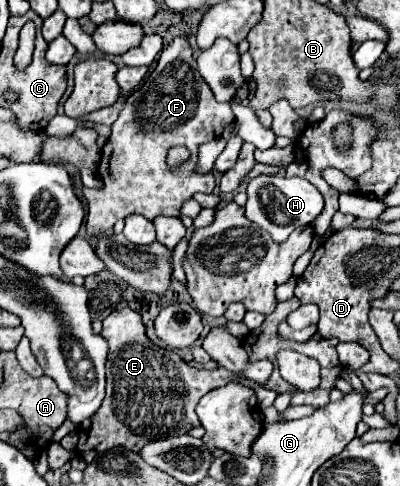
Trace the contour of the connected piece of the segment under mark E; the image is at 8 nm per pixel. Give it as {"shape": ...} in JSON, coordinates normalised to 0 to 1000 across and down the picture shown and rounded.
{"shape":[[[325,634],[285,638],[255,663],[250,687],[275,708],[265,749],[265,819],[250,844],[190,881],[190,930],[215,955],[235,947],[240,930],[260,930],[285,918],[350,930],[380,905],[470,893],[475,881],[500,877],[485,848],[495,823],[535,794],[560,794],[590,782],[585,770],[555,753],[530,761],[470,753],[440,724],[390,712],[365,691],[350,646]]]}

